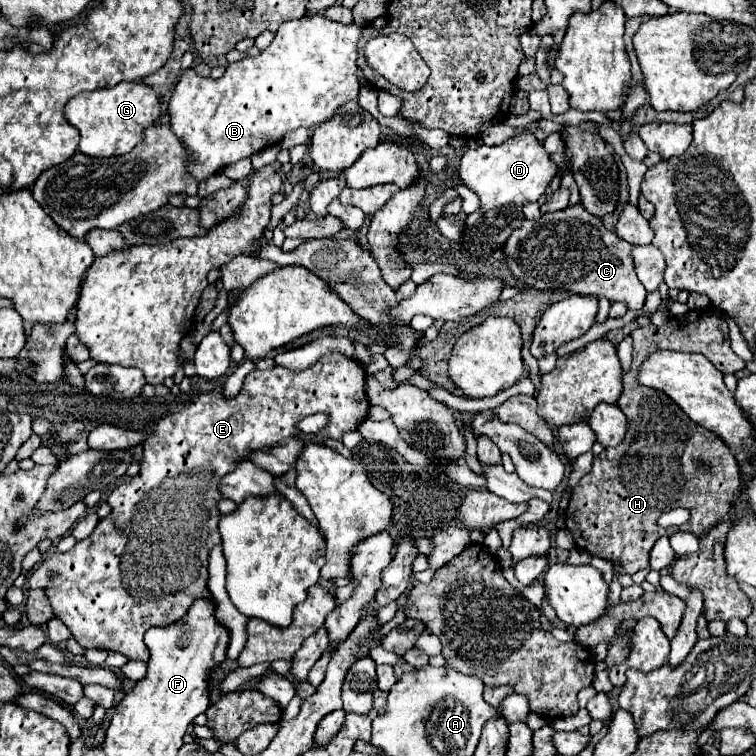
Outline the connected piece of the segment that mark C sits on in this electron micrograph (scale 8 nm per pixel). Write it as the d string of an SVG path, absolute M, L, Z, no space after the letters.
M582 204L560 212L546 212L538 220L524 220L520 228L516 228L508 242L504 244L506 264L512 274L528 288L536 290L566 290L572 294L594 294L606 296L610 302L624 302L630 310L642 308L646 302L646 288L638 280L634 272L634 264L630 260L630 244L620 240L614 230L606 230L604 222L592 214L588 214Z

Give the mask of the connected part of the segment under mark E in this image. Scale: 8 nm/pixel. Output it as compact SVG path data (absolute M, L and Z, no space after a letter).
M328 354L302 372L292 372L282 366L264 372L254 370L246 376L244 388L236 398L226 400L222 396L222 388L218 388L210 394L202 394L194 404L182 408L180 412L164 416L156 422L144 444L140 472L108 496L108 504L112 506L110 516L100 520L94 532L72 550L50 554L30 574L30 588L42 588L46 592L54 616L66 624L80 646L114 650L124 654L128 660L148 662L148 648L142 642L144 632L152 626L162 628L174 624L188 612L188 606L196 598L206 598L210 594L208 554L216 544L220 544L220 512L216 502L222 498L218 492L222 476L232 472L234 466L248 456L248 452L270 448L290 436L300 436L296 424L304 416L318 412L330 416L330 424L316 434L316 440L338 440L346 430L356 430L368 416L364 386L366 374L362 364L342 354Z

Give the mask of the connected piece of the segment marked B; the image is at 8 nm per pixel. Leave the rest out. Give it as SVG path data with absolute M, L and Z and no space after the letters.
M306 14L298 20L284 22L274 42L262 50L258 56L248 56L236 64L230 64L222 78L202 78L192 68L186 70L174 90L170 100L170 126L176 136L182 138L186 148L192 152L196 162L192 162L190 174L196 180L206 180L212 174L222 172L228 164L234 164L246 156L262 152L280 142L280 138L296 128L312 128L326 122L336 108L346 100L358 98L358 76L356 76L356 56L362 26L358 24L338 24L322 14Z

